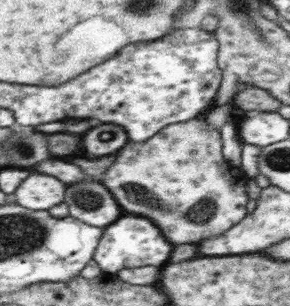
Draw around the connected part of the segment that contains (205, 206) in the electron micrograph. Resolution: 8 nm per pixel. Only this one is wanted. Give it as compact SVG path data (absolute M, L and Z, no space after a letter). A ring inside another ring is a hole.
M197 118L164 127L154 141L126 143L112 167L106 171L106 185L114 189L114 197L126 207L128 213L136 213L152 219L170 243L200 243L212 235L228 232L248 216L246 205L246 177L240 167L230 167L222 157L222 139L218 130L212 130L204 118Z

